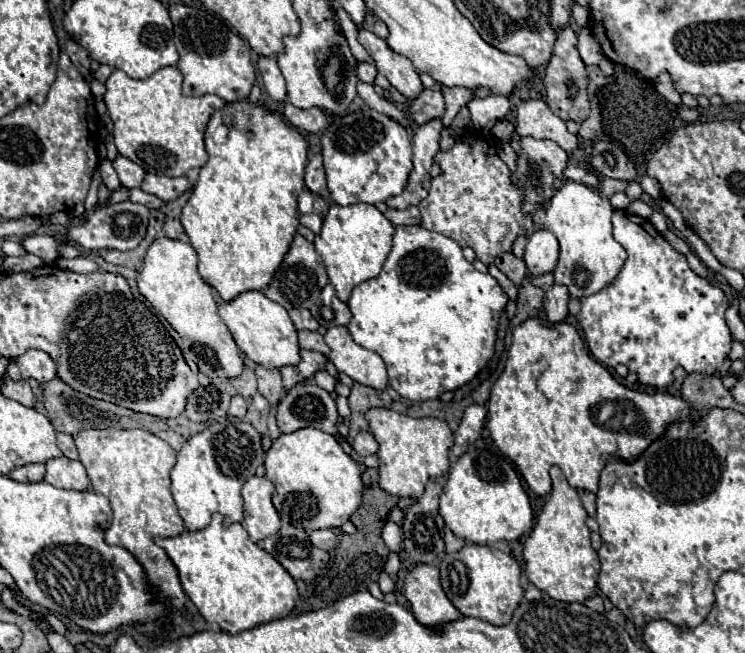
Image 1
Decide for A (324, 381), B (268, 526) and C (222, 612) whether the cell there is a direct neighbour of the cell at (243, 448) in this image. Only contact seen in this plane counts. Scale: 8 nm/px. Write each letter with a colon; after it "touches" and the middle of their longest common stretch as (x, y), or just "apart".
A: apart
B: touches (241, 498)
C: touches (210, 521)

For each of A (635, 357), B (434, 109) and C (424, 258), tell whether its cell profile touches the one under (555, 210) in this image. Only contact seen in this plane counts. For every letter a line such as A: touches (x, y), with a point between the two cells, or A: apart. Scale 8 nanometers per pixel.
A: touches (623, 262)
B: apart
C: apart

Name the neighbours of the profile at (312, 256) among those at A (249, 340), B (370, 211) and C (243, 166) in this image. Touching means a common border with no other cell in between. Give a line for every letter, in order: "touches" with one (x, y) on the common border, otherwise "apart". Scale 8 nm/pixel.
A: touches (275, 301)
B: touches (322, 260)
C: touches (280, 263)

